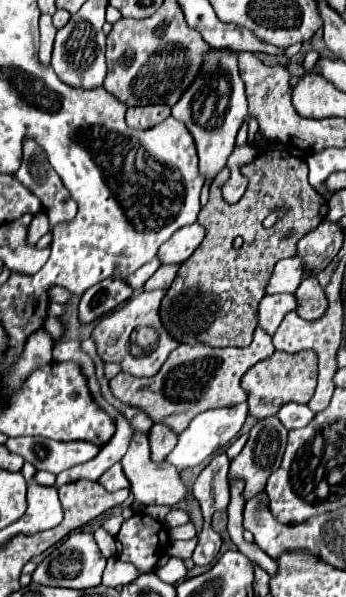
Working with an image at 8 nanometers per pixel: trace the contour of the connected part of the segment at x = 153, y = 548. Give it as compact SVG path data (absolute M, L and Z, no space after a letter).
M134 514L122 522L116 540L116 558L148 572L168 550L168 530L146 514Z

